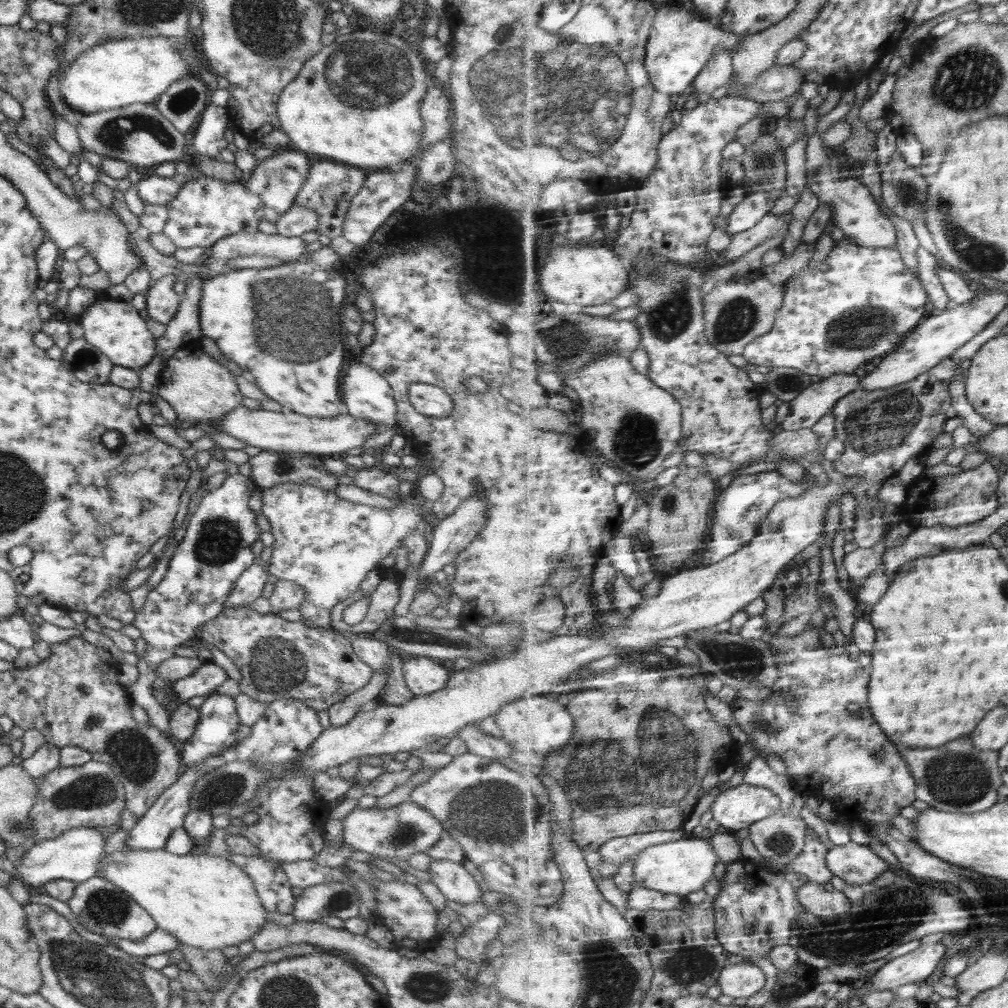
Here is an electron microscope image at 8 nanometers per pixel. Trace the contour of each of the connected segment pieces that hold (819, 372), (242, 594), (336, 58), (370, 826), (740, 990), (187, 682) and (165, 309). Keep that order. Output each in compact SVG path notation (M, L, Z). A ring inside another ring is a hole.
M844 237L843 241L841 241L839 244L837 244L833 248L833 251L829 254L827 264L829 264L829 270L820 270L819 268L817 268L817 266L811 266L811 261L810 261L810 265L808 265L808 267L806 269L794 274L785 283L785 286L786 286L787 289L786 289L786 298L785 298L784 308L782 308L782 310L780 312L778 312L778 314L777 314L777 321L775 322L773 331L769 332L768 334L765 334L764 336L761 336L760 338L758 338L758 340L755 340L754 342L752 342L752 344L749 344L746 347L746 350L744 351L743 356L748 360L748 362L750 364L767 365L771 368L790 366L792 368L798 368L800 370L803 370L804 372L807 372L808 374L811 374L811 375L814 374L816 376L820 376L824 379L828 378L828 377L832 377L832 376L834 376L835 374L838 374L838 373L848 373L848 374L850 374L850 373L856 372L856 370L858 370L858 368L860 368L860 366L862 366L862 364L866 365L869 362L878 363L882 359L884 359L885 357L890 356L894 351L900 350L900 348L902 346L902 340L904 340L904 338L908 338L908 336L909 336L910 332L912 332L912 330L916 330L916 328L918 328L920 326L920 324L924 323L924 318L926 318L926 312L928 312L928 304L930 304L931 296L929 295L929 291L925 287L924 283L921 281L920 275L918 275L916 273L916 271L909 268L909 265L905 261L905 258L902 256L902 253L901 253L900 250L895 249L895 248L890 248L890 247L862 246L861 244L858 244L857 242L854 242L853 240L851 240L851 238Z
M251 564L236 580L234 588L224 601L224 608L246 606L260 598L267 578L268 572L262 564Z
M358 28L349 34L338 35L330 46L323 46L318 54L304 63L298 76L296 76L290 84L287 84L286 88L282 89L276 105L277 115L281 124L280 129L287 134L290 142L298 151L319 154L325 157L326 160L350 164L352 167L372 168L372 170L377 171L398 171L409 158L415 156L415 152L419 149L423 133L423 120L420 116L420 107L431 81L430 66L425 62L417 48L410 48L410 46L408 46L402 38L398 38L398 36L376 34L376 32L366 32Z
M412 801L385 809L362 809L357 806L346 815L342 826L343 844L347 844L354 851L368 852L387 860L399 858L406 861L417 852L426 852L438 842L440 834L444 832L443 826L436 818Z
M746 960L742 963L729 964L721 974L719 985L726 996L750 998L762 992L769 984L769 975L765 970Z
M206 661L196 673L169 684L177 703L186 703L196 696L207 697L226 680L228 675L222 667Z
M174 274L152 281L145 293L148 318L162 324L170 322L179 307L180 296L176 294L173 287L176 281Z

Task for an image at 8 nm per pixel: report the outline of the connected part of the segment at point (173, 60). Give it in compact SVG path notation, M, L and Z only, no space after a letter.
M157 34L153 37L102 42L94 46L94 49L78 55L74 63L64 66L62 77L59 79L62 99L71 110L81 112L83 115L122 108L134 103L154 104L171 84L194 75L190 63L184 62L184 58L176 52L173 40L174 38Z

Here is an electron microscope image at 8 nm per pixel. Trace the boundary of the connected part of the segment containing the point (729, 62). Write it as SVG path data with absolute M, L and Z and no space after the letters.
M722 51L718 53L710 65L703 71L700 77L693 82L697 92L702 94L714 94L718 88L726 86L735 76L734 51Z

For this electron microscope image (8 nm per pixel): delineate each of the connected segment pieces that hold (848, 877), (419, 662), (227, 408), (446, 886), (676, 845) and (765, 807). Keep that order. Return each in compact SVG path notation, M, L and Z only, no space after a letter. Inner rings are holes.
M854 841L844 846L832 846L827 863L834 875L850 885L871 884L885 871L895 869L878 852L874 852L870 845Z
M422 655L405 657L402 673L414 696L437 692L449 680L448 670L443 663Z
M196 344L182 347L176 351L172 357L166 361L166 368L162 371L162 378L157 383L158 397L164 399L178 415L177 423L184 422L193 424L207 421L222 422L226 414L230 414L234 408L243 405L245 398L238 389L235 374L231 371L238 369L239 374L243 374L252 381L252 376L229 360L229 367L220 365Z
M431 859L428 872L432 876L432 883L447 900L460 904L480 901L481 888L472 874L465 870L463 862Z
M690 835L686 839L651 846L634 861L635 884L648 889L687 896L705 890L715 878L718 854L710 841Z
M745 782L723 791L712 804L714 818L721 826L735 832L778 814L783 800L767 786Z

